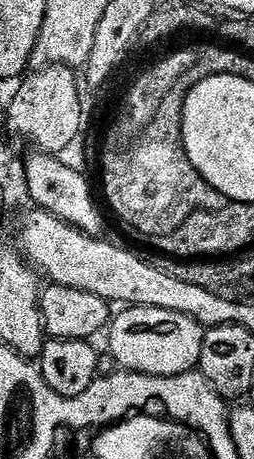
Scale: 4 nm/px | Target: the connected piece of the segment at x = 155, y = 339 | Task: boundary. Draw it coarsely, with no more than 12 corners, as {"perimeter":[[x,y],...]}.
{"perimeter":[[183,313],[112,316],[109,351],[134,375],[171,377],[201,362],[206,328]]}

